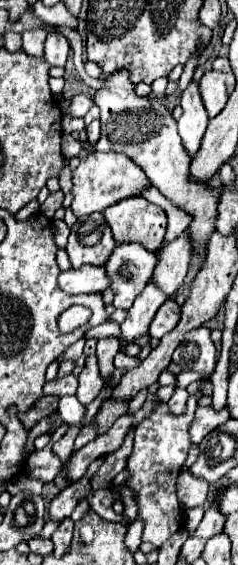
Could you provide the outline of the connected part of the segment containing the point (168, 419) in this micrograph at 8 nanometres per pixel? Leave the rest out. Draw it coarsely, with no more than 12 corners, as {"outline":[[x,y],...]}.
{"outline":[[197,400],[134,431],[126,487],[156,549],[184,525],[176,479]]}

